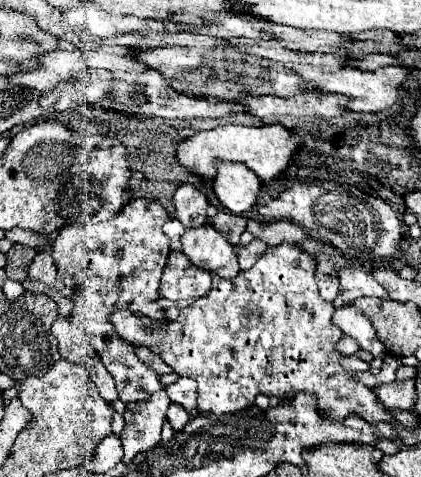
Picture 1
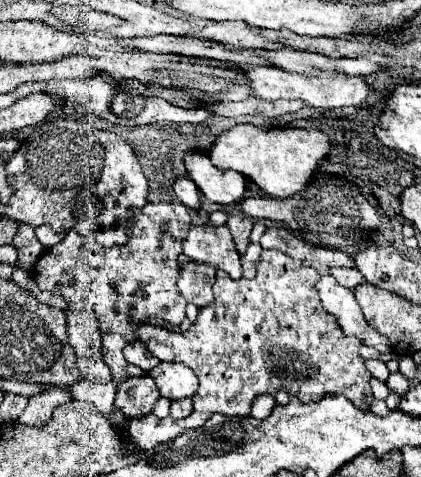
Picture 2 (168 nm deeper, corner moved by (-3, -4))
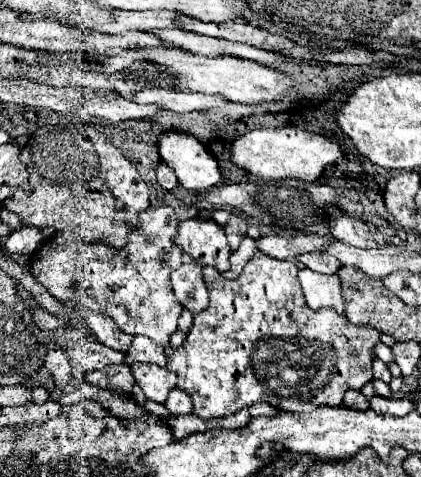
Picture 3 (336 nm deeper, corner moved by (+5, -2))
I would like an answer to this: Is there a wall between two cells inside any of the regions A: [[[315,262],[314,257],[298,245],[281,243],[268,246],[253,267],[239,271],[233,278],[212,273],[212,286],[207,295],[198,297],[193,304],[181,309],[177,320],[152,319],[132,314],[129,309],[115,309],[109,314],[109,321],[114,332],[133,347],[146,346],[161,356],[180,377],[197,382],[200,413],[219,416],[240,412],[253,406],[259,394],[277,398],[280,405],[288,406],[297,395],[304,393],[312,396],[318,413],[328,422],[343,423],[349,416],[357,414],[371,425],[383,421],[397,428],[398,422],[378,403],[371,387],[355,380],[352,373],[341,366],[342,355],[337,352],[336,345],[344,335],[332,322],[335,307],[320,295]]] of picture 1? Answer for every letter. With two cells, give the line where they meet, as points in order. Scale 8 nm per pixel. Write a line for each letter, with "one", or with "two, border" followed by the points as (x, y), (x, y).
A: one

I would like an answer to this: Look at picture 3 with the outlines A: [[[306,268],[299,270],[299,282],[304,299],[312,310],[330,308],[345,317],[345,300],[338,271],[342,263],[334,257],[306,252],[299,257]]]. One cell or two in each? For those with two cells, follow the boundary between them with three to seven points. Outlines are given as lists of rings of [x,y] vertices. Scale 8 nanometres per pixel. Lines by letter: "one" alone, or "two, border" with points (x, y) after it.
A: two, border (306, 268), (309, 267), (319, 273), (336, 275)

